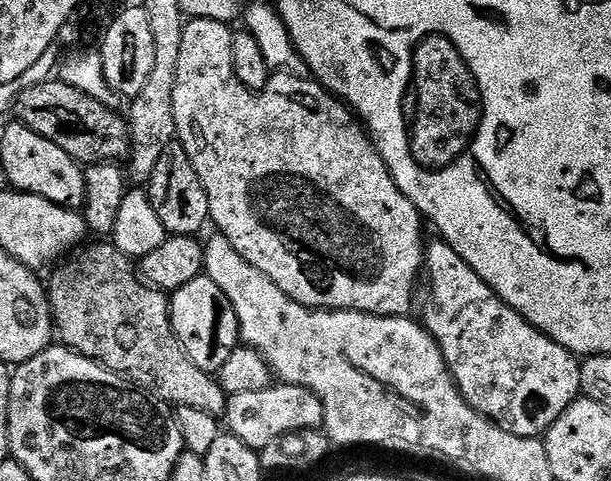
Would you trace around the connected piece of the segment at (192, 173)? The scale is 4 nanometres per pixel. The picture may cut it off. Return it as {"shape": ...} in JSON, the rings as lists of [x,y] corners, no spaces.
{"shape":[[[177,139],[164,147],[164,155],[160,155],[160,163],[156,163],[156,171],[152,171],[148,182],[150,202],[160,215],[160,223],[164,223],[167,234],[179,237],[198,235],[210,221],[208,195],[204,191],[204,183],[200,183],[200,175],[196,175],[196,167],[188,159],[184,147]]]}

